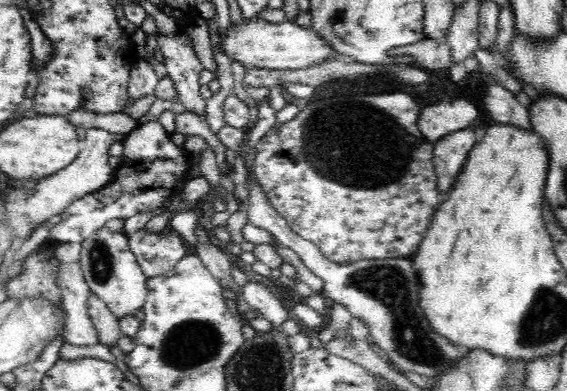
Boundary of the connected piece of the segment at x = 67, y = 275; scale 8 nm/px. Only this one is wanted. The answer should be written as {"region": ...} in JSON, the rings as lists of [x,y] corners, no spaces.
{"region":[[[65,243],[57,247],[55,251],[56,261],[60,262],[60,271],[57,273],[58,287],[62,290],[62,301],[64,307],[64,332],[62,337],[65,343],[87,347],[99,343],[99,332],[87,312],[88,297],[90,295],[89,285],[86,283],[84,273],[80,265],[80,252],[82,245],[79,243]]]}

